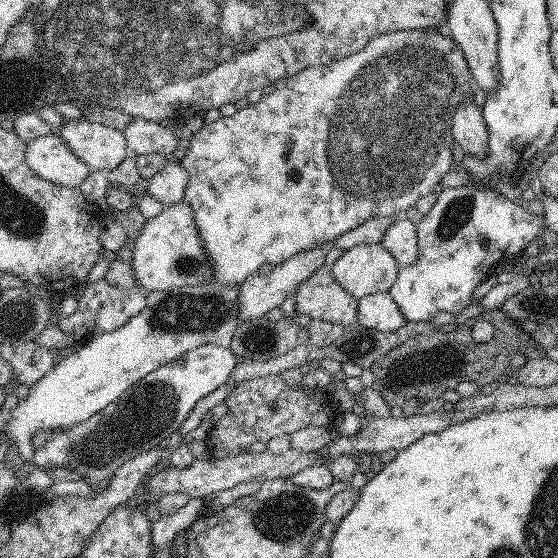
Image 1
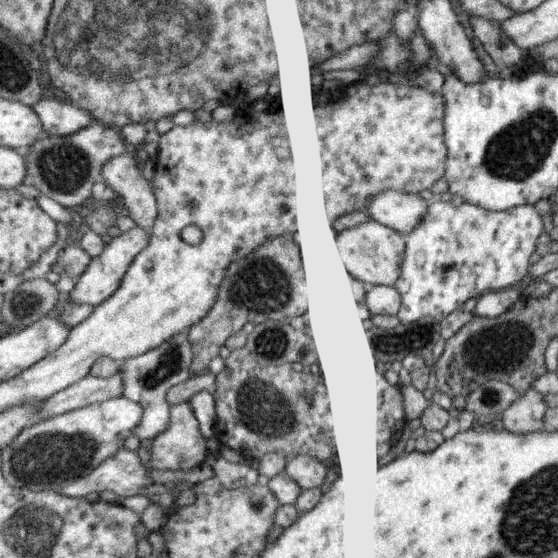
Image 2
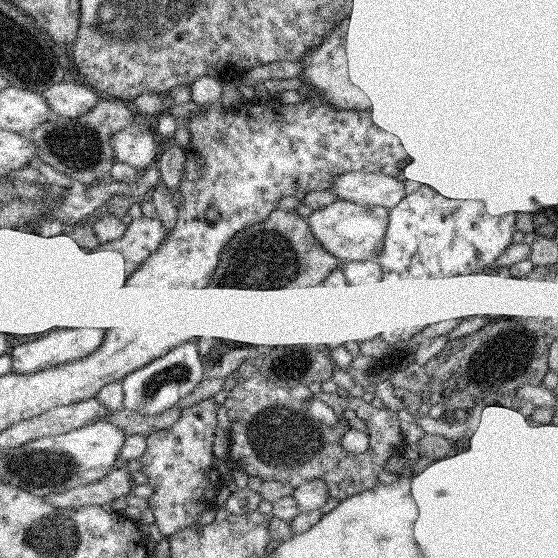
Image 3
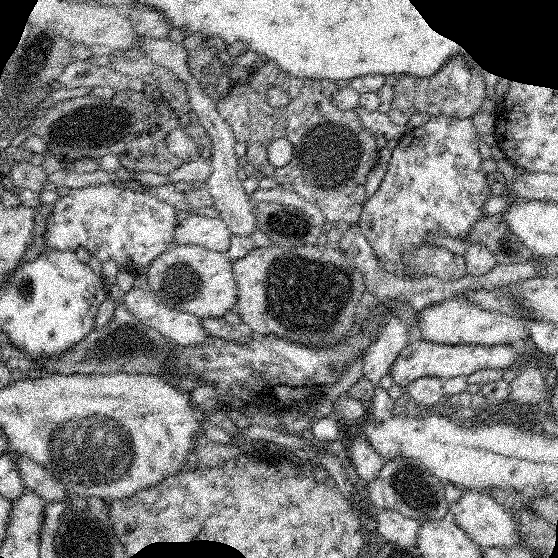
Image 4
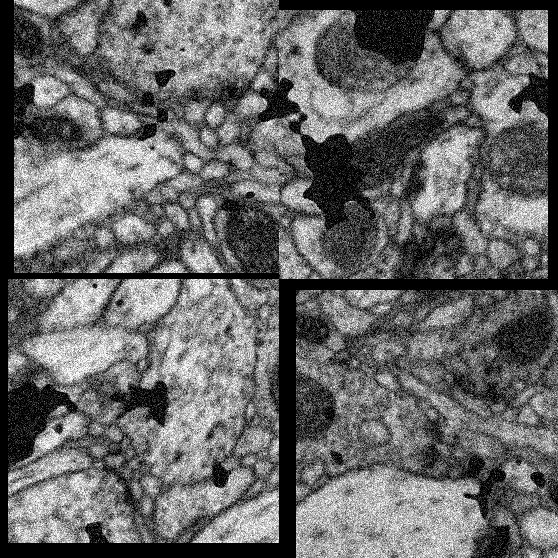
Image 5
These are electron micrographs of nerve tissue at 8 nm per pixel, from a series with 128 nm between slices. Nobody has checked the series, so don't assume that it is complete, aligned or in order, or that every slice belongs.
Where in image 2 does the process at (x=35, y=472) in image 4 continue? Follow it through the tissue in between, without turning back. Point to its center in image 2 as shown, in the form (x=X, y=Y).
(x=475, y=0)

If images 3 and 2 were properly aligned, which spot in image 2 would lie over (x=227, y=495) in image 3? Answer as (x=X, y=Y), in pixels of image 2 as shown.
(x=221, y=470)

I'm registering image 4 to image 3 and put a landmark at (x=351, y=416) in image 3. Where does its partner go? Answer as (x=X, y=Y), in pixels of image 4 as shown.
(x=268, y=148)

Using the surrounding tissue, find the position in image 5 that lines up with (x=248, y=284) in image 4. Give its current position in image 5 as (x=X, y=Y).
(x=294, y=265)

